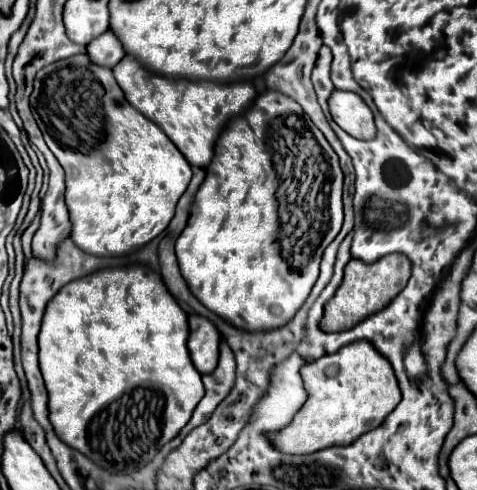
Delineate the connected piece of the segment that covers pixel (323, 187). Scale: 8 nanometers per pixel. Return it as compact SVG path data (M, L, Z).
M268 89L256 97L256 103L252 103L252 107L244 115L240 115L240 119L232 119L232 123L228 123L228 127L224 129L224 135L220 135L220 139L216 139L214 157L212 157L212 163L206 167L206 177L194 197L188 225L176 241L176 255L178 255L182 277L188 281L190 291L210 311L214 311L216 315L224 317L228 323L232 323L240 329L268 331L268 329L276 329L276 327L288 323L288 319L292 319L292 315L302 307L302 303L310 295L312 285L318 279L320 257L322 257L324 249L340 233L340 227L342 227L342 169L338 165L338 155L328 145L322 131L308 119L308 115L304 115L304 109L294 99L290 99L288 95L284 95L280 91Z

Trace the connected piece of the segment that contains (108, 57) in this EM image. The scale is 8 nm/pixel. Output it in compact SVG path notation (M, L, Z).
M110 29L104 31L104 35L92 39L92 43L86 47L86 53L96 65L102 65L102 67L114 67L126 55L120 39Z

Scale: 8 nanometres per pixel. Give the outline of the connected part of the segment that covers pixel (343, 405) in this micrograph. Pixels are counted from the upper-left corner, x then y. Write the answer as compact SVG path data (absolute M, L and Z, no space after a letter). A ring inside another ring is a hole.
M368 341L344 345L334 355L324 355L306 363L300 369L300 375L308 393L306 403L288 427L268 433L274 449L288 455L308 455L334 445L350 445L360 435L378 427L402 399L392 365L388 359L380 357Z

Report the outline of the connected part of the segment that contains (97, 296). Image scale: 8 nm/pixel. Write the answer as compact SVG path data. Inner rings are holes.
M134 263L128 267L108 267L108 269L102 269L98 273L84 275L84 279L68 283L68 287L62 287L46 307L40 337L38 337L40 371L44 375L48 397L50 397L50 401L48 401L50 421L52 421L56 433L60 435L60 439L64 439L64 443L76 447L84 455L90 453L90 459L94 463L98 463L104 469L110 469L112 473L130 473L134 469L138 471L140 467L144 467L158 453L158 449L164 443L168 443L170 439L174 439L178 435L178 431L188 423L188 419L192 417L192 411L196 409L196 405L204 397L204 385L202 385L200 373L196 371L194 363L190 361L186 341L188 341L188 315L178 305L178 301L172 297L166 283L162 281L162 277L154 269L150 269L148 265Z

